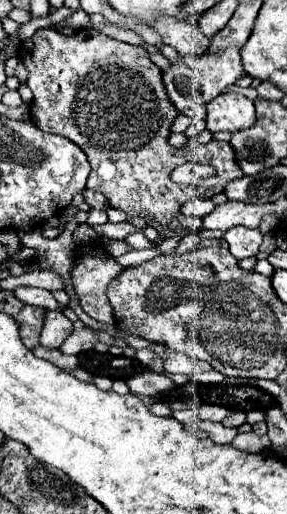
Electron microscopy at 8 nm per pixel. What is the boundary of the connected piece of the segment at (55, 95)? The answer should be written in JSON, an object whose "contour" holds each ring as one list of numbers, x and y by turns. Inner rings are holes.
{"contour":[[41,28,29,40,17,46,17,56,29,72,27,86,33,92,30,110,37,126,43,132,61,134,75,142,87,154,87,160,91,164,91,174,85,188,101,192,107,198,109,206,127,212,127,216,147,214,153,216,159,224,169,226,169,222,179,214,181,204,193,198,211,198,213,194,223,192,231,180,243,176,227,142,211,140,209,144,189,152,169,146,167,140,171,134,171,120,175,120,175,106,171,104,161,82,161,70,151,62,149,52,143,46,119,42,91,28,77,30,73,36,65,36,55,28],[185,162,211,164,217,168,217,174,213,178,199,180,197,184,179,186,171,182,169,176,173,168]]}

